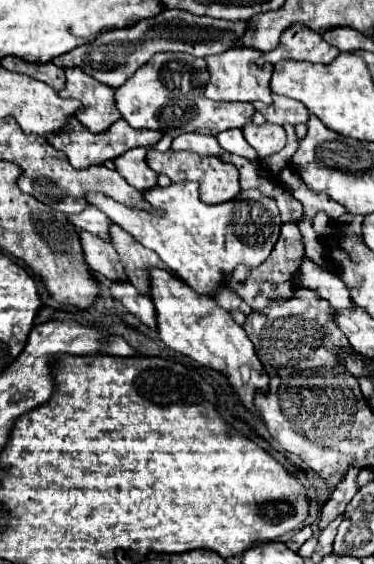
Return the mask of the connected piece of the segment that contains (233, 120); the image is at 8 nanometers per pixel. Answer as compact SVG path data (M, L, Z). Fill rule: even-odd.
M189 55L163 57L165 61L159 69L147 63L139 71L135 71L135 75L131 75L131 79L123 83L123 87L115 89L117 109L133 129L163 131L171 133L171 137L179 133L217 135L219 131L243 129L247 123L251 123L251 117L255 113L255 107L251 103L215 103L203 95L203 87L209 79L205 59L195 59ZM183 67L191 71L183 71Z

